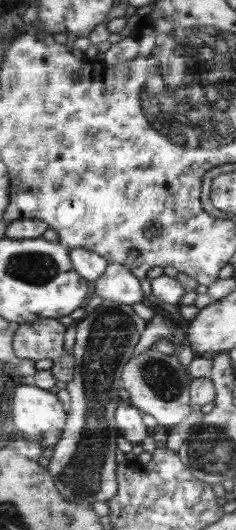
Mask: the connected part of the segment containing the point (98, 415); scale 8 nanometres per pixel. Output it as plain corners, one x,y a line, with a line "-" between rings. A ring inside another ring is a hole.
102,298
102,303
96,309
76,322
77,330
73,348
74,377
66,386
70,394
70,407
66,411
66,427
53,448
54,453
52,453
48,465
48,470
53,475
53,480
56,481
56,487
61,495
70,502
92,504
102,501
102,503
106,503
113,499
118,492
116,450
121,432
115,423
116,401
118,401
118,389
123,387
121,383
122,367
131,358
146,324
147,322
134,312
132,305
106,298

